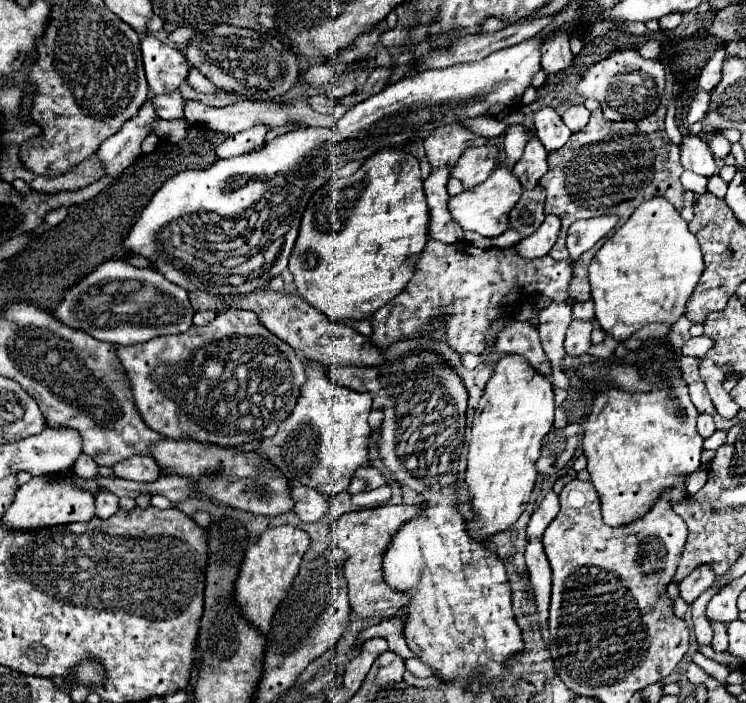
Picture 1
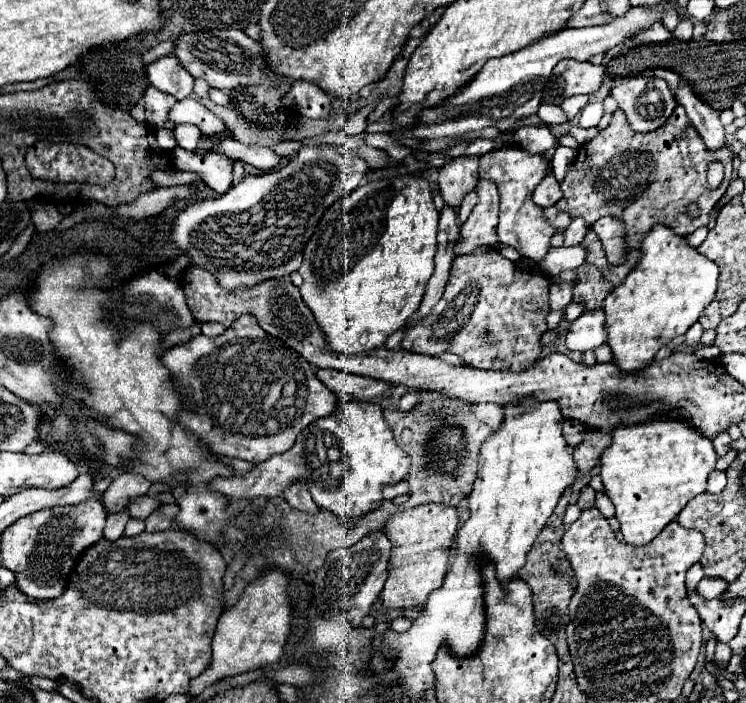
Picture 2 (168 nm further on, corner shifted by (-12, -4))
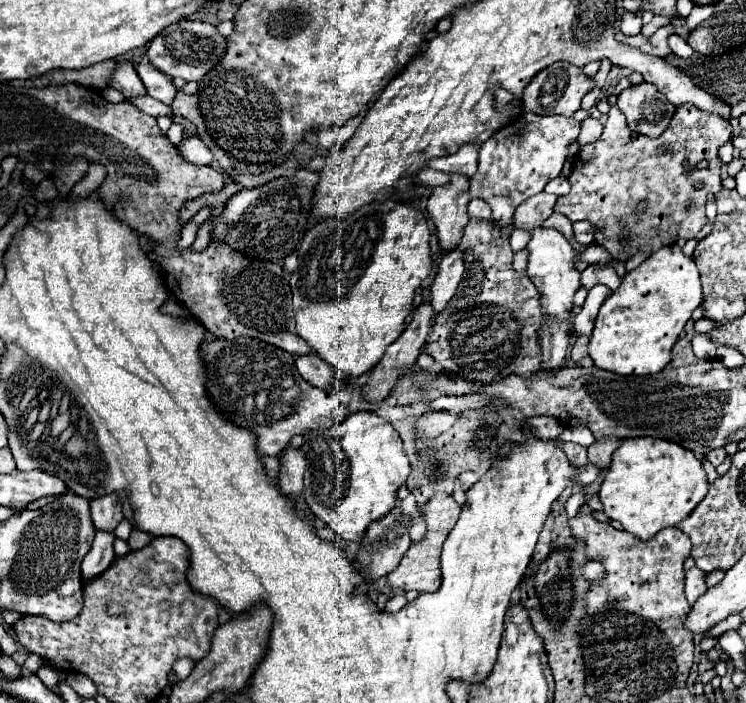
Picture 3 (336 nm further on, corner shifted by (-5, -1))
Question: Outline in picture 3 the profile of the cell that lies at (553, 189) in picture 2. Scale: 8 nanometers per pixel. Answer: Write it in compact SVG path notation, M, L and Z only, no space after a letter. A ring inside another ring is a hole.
M553 194L531 196L515 210L513 224L521 230L533 230L533 228L541 226L553 214L555 202L557 202L557 196L553 196Z

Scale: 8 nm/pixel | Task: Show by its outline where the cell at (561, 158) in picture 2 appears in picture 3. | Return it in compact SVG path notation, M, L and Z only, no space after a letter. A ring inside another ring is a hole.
M559 176L559 178L551 180L551 182L545 186L545 192L549 192L549 194L559 194L559 196L563 196L563 194L569 194L569 191L569 180L567 180L567 178L563 178L563 176Z

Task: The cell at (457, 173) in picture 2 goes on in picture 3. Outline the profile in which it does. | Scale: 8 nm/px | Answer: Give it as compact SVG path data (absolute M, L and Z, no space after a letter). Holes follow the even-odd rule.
M451 174L447 186L437 186L429 198L427 212L437 228L441 252L455 250L463 238L463 228L469 222L469 180L463 174Z

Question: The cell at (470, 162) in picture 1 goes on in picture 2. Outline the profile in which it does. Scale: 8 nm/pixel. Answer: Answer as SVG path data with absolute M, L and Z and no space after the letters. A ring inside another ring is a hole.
M480 179L476 185L478 203L472 209L466 223L460 227L460 245L456 245L456 255L472 253L476 247L498 245L496 223L498 223L498 189L494 181Z

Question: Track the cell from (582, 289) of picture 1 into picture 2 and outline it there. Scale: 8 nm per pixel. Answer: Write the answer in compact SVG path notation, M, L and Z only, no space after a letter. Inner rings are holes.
M678 105L672 117L668 117L668 121L652 133L636 133L628 129L628 121L624 113L618 109L612 115L606 129L602 129L592 141L578 147L576 161L572 163L572 169L568 169L568 177L564 177L564 181L560 183L564 197L556 203L556 209L562 209L570 217L582 217L584 221L588 221L588 233L580 243L588 249L586 265L596 265L604 281L608 281L610 285L620 285L628 271L634 267L638 259L638 245L642 241L642 235L650 229L650 225L664 221L680 235L694 233L700 225L708 223L710 209L726 193L730 181L730 149L722 149L716 153L704 149L704 143L688 123L682 105ZM712 161L720 161L726 169L726 185L720 185L718 189L710 189L706 181L708 165ZM690 203L698 205L698 217L688 215L686 207ZM604 215L614 215L626 227L626 263L618 267L612 267L608 263L602 249L602 241L592 231L592 225Z

